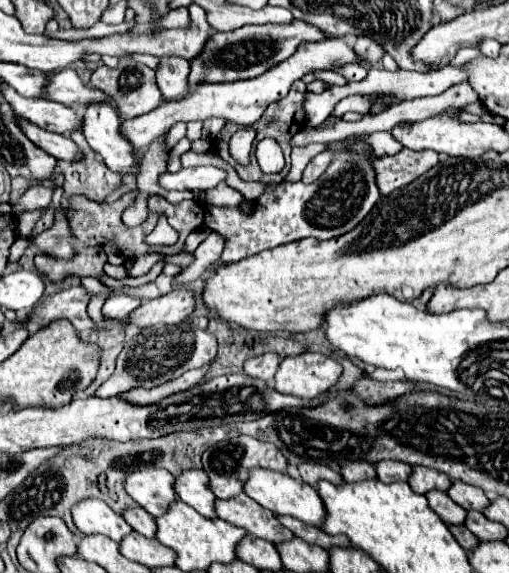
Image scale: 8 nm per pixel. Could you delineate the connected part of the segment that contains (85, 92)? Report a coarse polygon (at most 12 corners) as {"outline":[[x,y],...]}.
{"outline":[[73,69],[49,73],[47,99],[69,107],[105,101]]}

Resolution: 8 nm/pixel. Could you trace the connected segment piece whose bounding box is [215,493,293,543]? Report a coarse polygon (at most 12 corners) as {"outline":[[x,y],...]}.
{"outline":[[245,493],[215,499],[219,519],[271,543],[293,537]]}

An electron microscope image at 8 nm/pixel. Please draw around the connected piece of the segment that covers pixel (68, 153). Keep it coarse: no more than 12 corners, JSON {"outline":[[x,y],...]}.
{"outline":[[25,119],[19,125],[45,153],[63,161],[81,161],[71,137],[43,131]]}

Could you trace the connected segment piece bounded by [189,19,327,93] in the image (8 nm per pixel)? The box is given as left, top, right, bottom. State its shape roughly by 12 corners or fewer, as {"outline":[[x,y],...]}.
{"outline":[[301,19],[213,33],[199,81],[253,79],[327,35]]}

